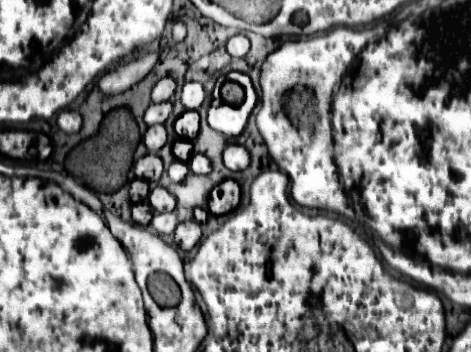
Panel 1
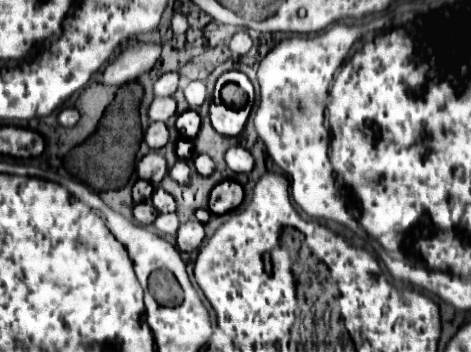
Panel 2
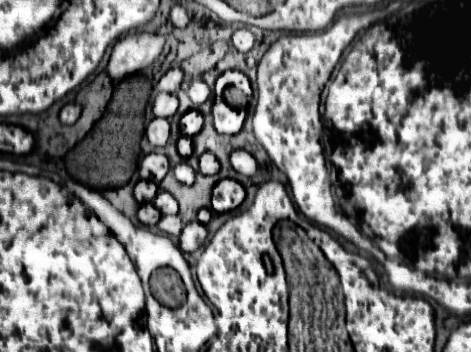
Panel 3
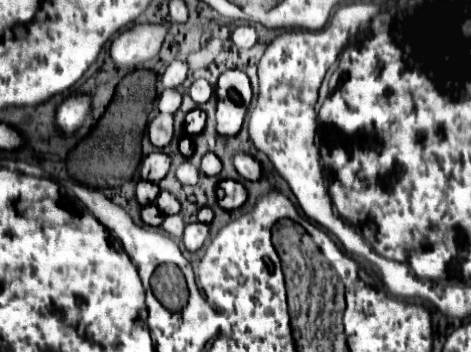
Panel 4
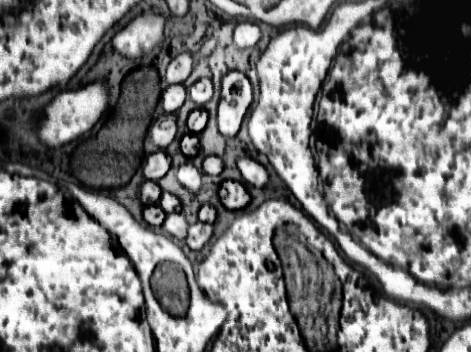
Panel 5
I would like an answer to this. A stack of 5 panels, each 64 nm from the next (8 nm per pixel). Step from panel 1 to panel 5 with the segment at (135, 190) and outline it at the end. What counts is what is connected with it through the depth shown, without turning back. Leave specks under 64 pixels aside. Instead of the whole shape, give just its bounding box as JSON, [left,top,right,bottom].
[140,180,162,206]

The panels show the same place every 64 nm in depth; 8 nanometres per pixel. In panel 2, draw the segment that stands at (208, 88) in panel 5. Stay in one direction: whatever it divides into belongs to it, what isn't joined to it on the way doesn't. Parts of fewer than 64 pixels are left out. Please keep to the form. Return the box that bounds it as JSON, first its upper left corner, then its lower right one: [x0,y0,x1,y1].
[184,82,206,110]

